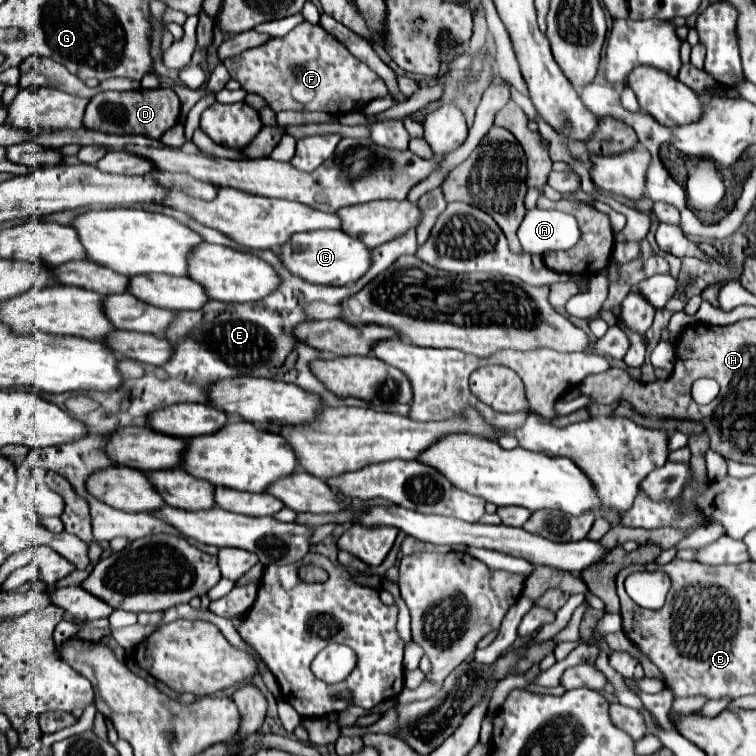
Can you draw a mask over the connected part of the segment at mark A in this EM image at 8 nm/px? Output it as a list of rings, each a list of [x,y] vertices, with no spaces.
[[[530,209],[518,229],[522,249],[532,255],[570,249],[580,241],[580,227],[574,215],[556,209]]]

